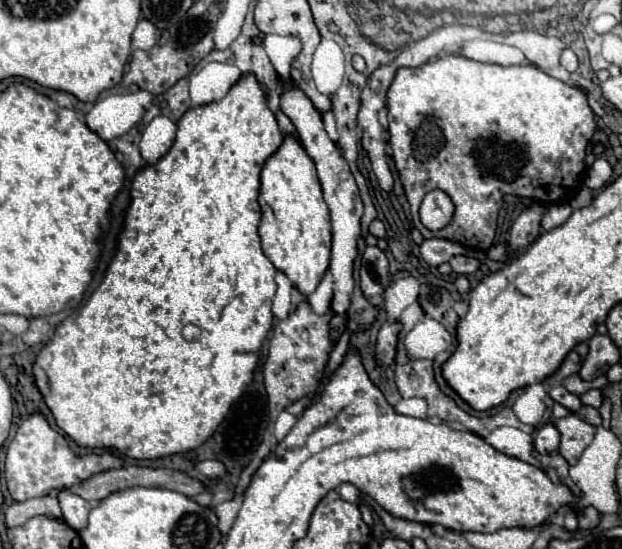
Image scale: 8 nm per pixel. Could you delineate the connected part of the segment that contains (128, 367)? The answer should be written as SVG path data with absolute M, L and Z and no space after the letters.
M244 75L230 87L222 101L212 101L208 105L188 109L178 121L178 137L170 151L164 157L160 157L154 165L146 165L136 173L130 189L132 203L126 213L126 227L120 235L118 251L106 271L102 285L92 293L90 301L74 315L70 323L62 321L58 325L54 339L40 351L34 363L36 385L42 391L44 401L56 419L56 425L78 445L90 449L116 449L132 459L158 459L196 449L216 431L216 427L230 411L232 403L242 395L246 385L252 381L258 363L258 351L274 321L270 307L276 293L276 269L270 263L270 259L262 253L258 235L258 225L262 217L258 205L260 171L266 159L274 155L276 149L282 145L282 141L284 135L278 129L276 115L268 107L268 93L256 81L254 75Z

